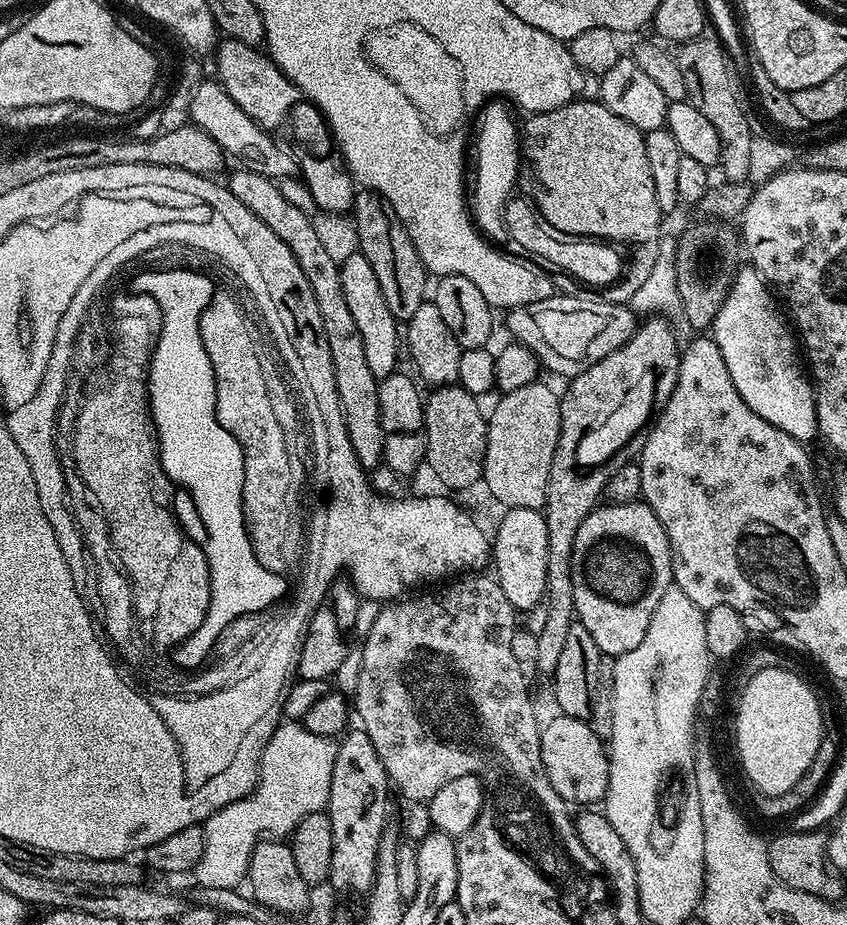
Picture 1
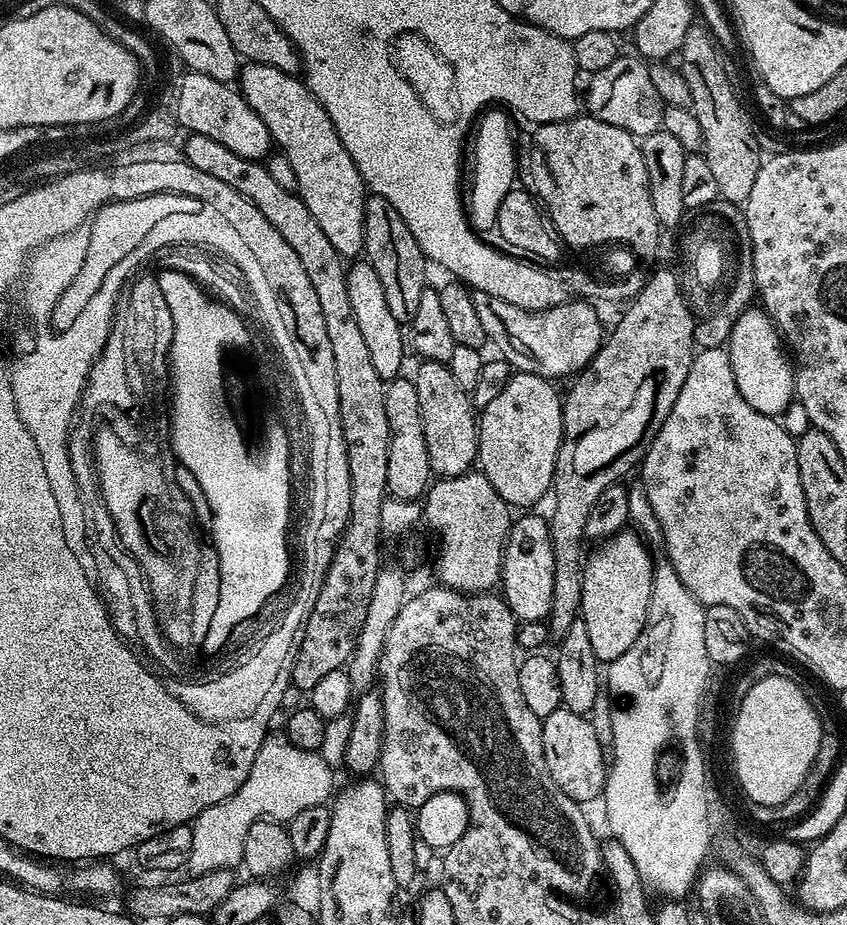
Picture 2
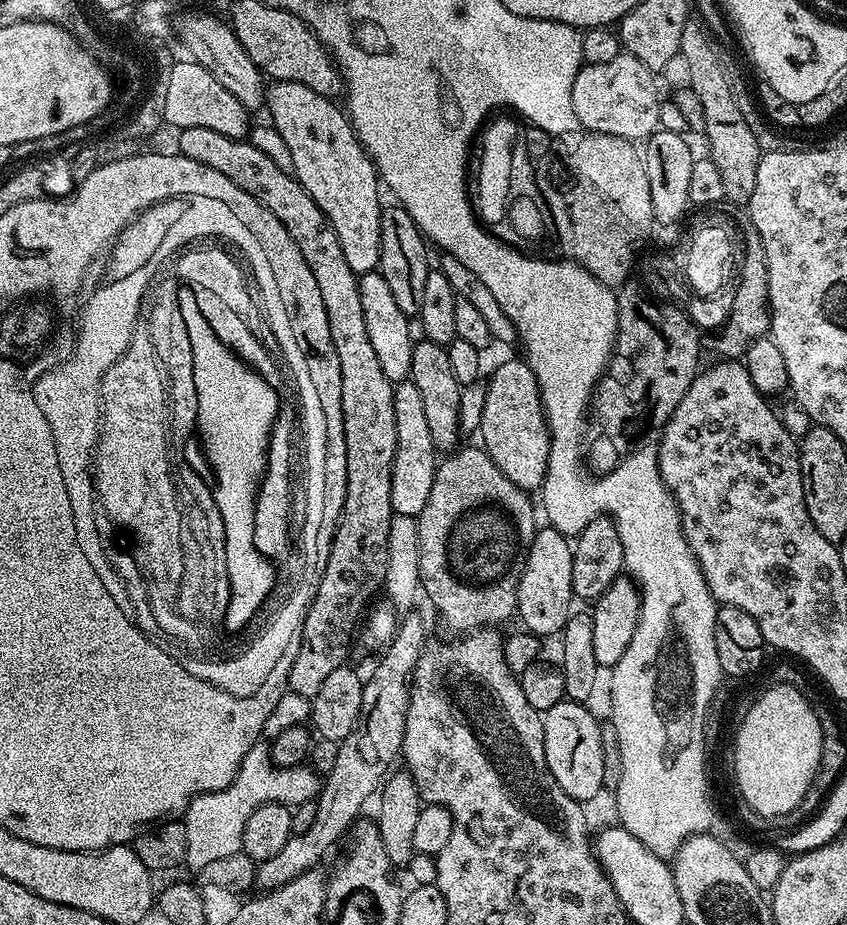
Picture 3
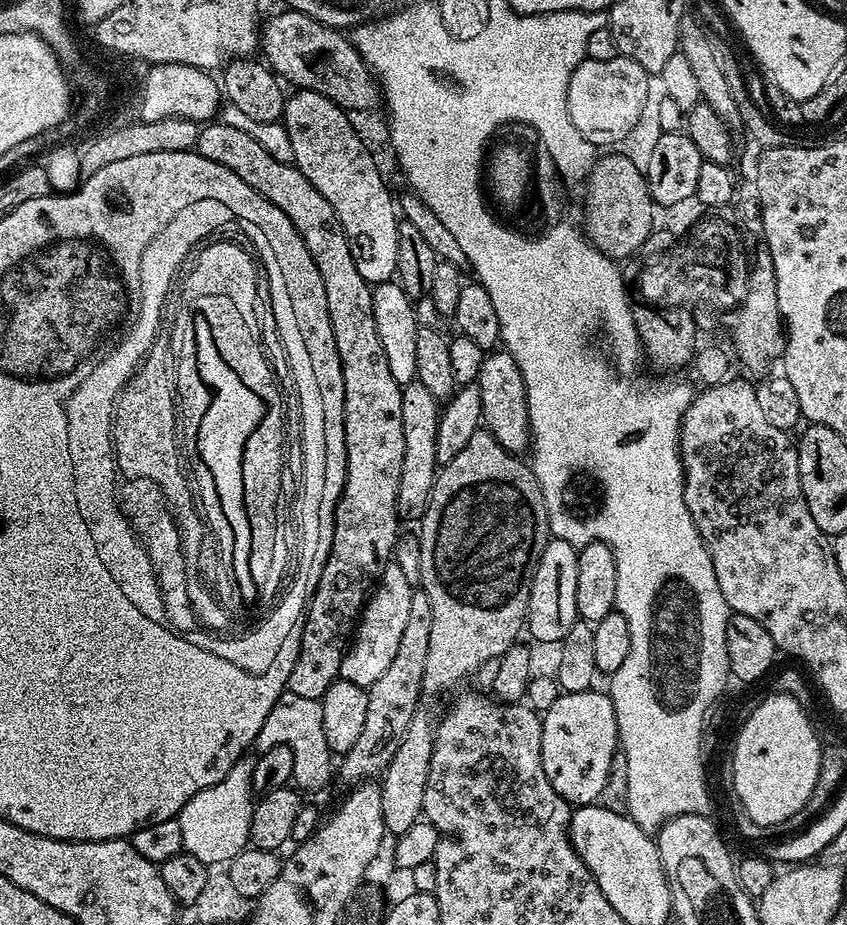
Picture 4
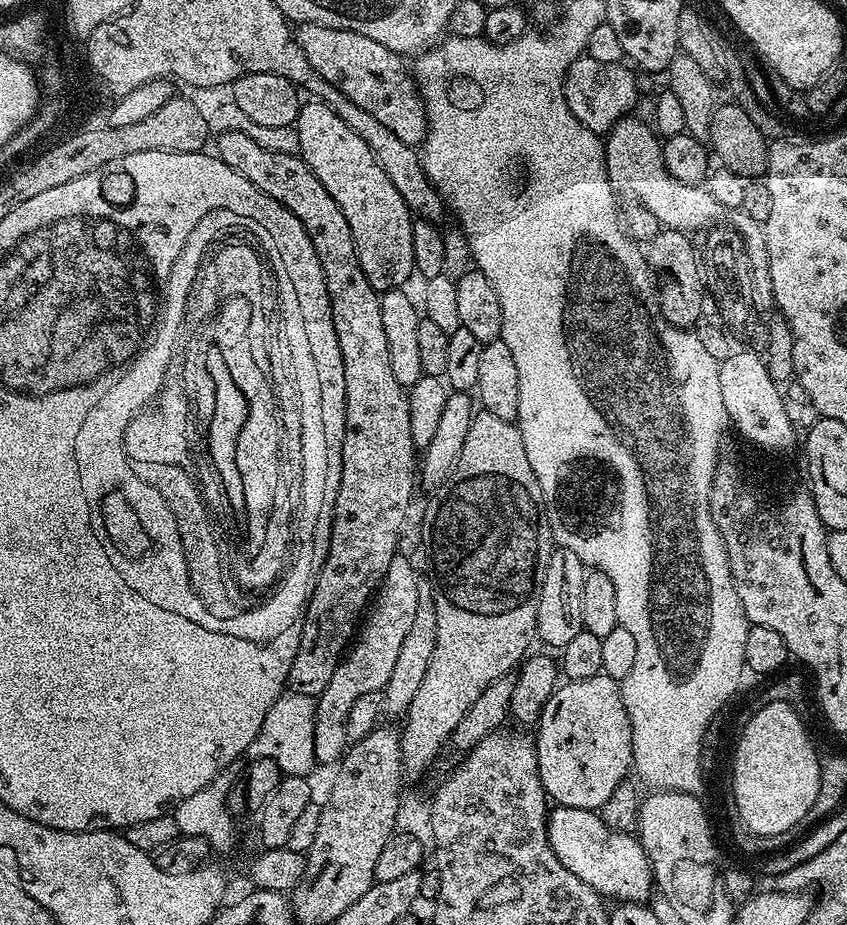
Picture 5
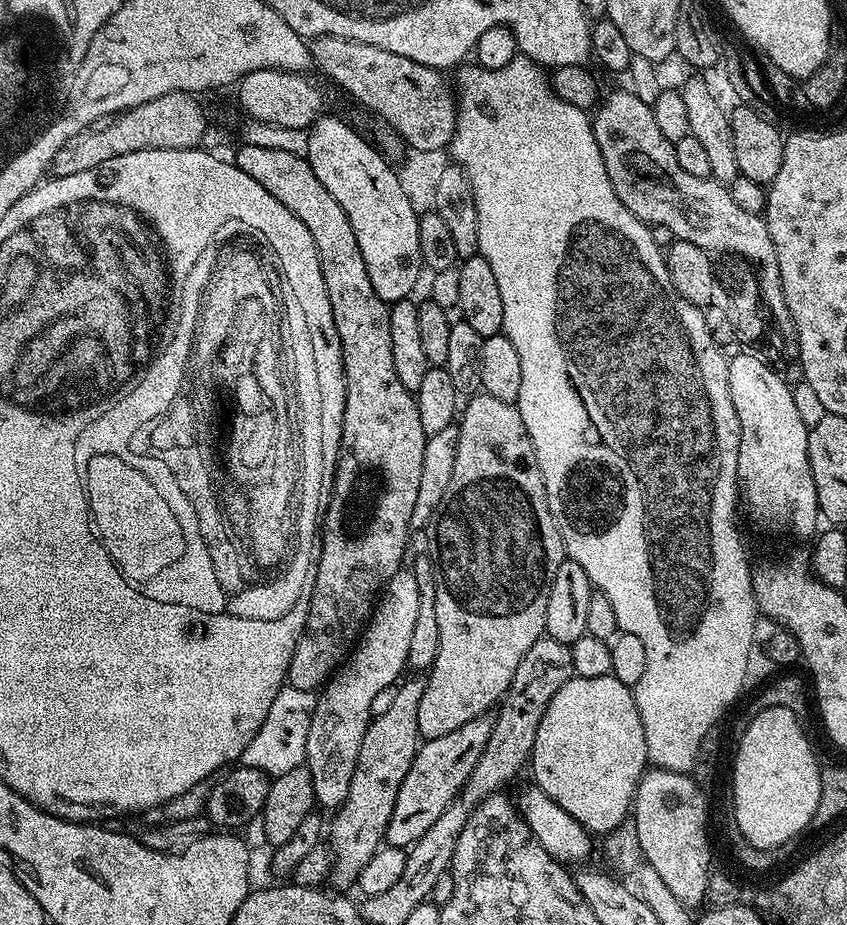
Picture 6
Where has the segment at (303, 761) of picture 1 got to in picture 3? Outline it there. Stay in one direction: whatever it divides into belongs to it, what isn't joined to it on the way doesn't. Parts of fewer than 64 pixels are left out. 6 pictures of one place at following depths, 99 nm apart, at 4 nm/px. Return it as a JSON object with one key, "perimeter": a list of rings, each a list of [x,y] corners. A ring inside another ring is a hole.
{"perimeter":[[[261,742],[242,758],[242,766],[230,782],[217,792],[195,796],[185,810],[182,823],[186,826],[186,864],[198,870],[218,858],[230,858],[230,854],[242,849],[242,830],[250,814],[263,804],[286,804],[295,806],[315,800],[320,794],[322,780],[311,767],[281,768],[272,760],[267,743]]]}

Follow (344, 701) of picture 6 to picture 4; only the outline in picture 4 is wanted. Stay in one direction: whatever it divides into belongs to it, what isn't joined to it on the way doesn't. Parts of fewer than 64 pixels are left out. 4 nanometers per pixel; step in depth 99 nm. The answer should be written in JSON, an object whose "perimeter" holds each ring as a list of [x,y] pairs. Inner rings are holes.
{"perimeter":[[[390,562],[384,567],[384,573],[380,576],[374,591],[364,601],[364,610],[360,613],[354,635],[342,658],[339,679],[369,689],[374,682],[378,682],[378,678],[382,678],[382,674],[386,674],[394,653],[398,651],[410,615],[410,598],[413,591],[414,584],[407,580],[398,564]]]}

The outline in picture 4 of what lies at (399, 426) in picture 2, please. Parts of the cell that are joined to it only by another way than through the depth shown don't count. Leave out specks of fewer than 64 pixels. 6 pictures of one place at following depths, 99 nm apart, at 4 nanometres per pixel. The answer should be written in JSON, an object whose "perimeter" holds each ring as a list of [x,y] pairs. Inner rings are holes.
{"perimeter":[[[418,379],[403,385],[400,393],[402,394],[402,434],[406,438],[406,454],[402,454],[402,478],[398,478],[396,515],[401,521],[416,522],[424,515],[426,506],[430,502],[432,487],[436,481],[438,463],[435,455],[438,451],[438,426],[442,404],[441,401],[434,398],[434,394],[430,394],[430,390],[426,390],[426,386],[422,386],[422,382]]]}

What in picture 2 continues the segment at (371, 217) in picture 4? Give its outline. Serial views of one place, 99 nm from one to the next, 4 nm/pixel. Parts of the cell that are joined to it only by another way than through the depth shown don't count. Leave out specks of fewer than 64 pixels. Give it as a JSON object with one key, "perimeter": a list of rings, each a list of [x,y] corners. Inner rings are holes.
{"perimeter":[[[245,63],[238,73],[238,91],[254,114],[266,122],[275,147],[294,168],[296,192],[306,202],[306,210],[314,214],[314,222],[322,226],[322,234],[330,238],[330,246],[342,258],[359,257],[364,250],[366,185],[358,166],[354,166],[354,158],[342,146],[330,114],[303,79],[274,66]]]}

